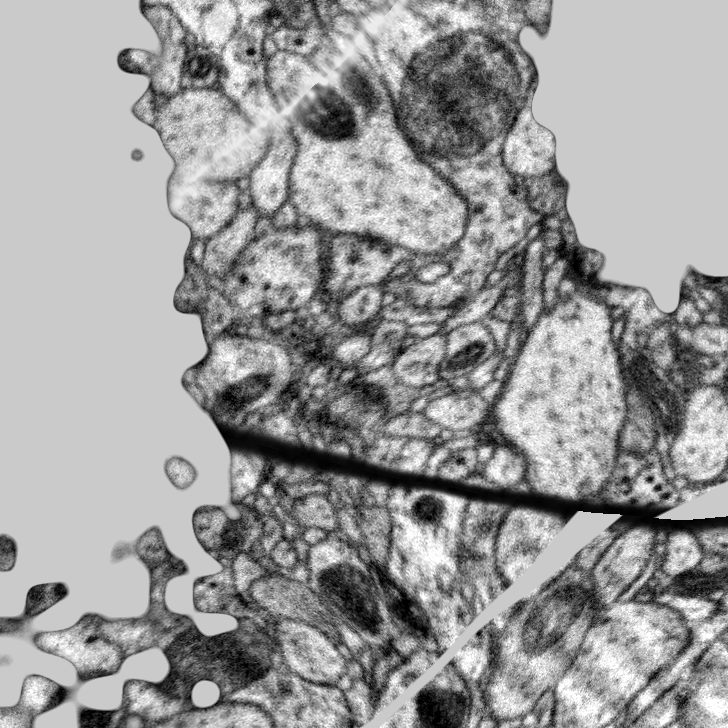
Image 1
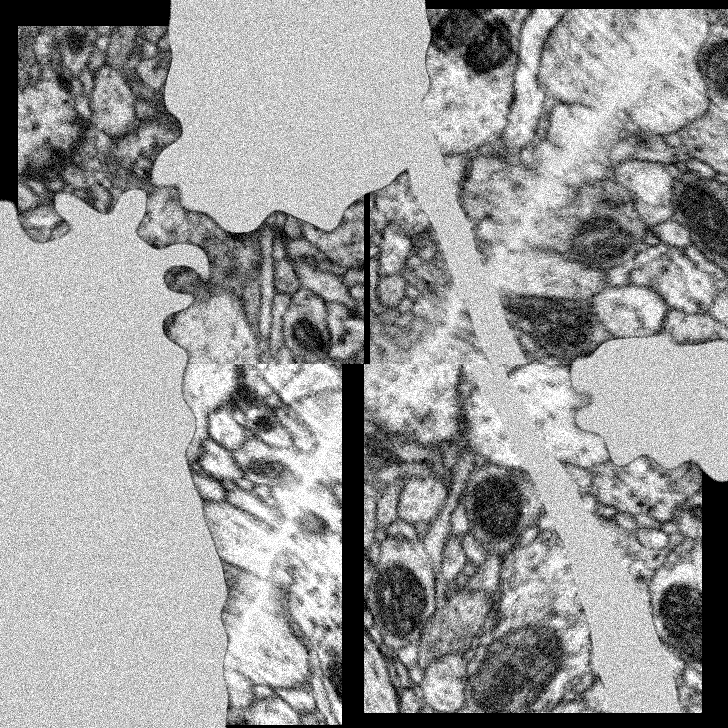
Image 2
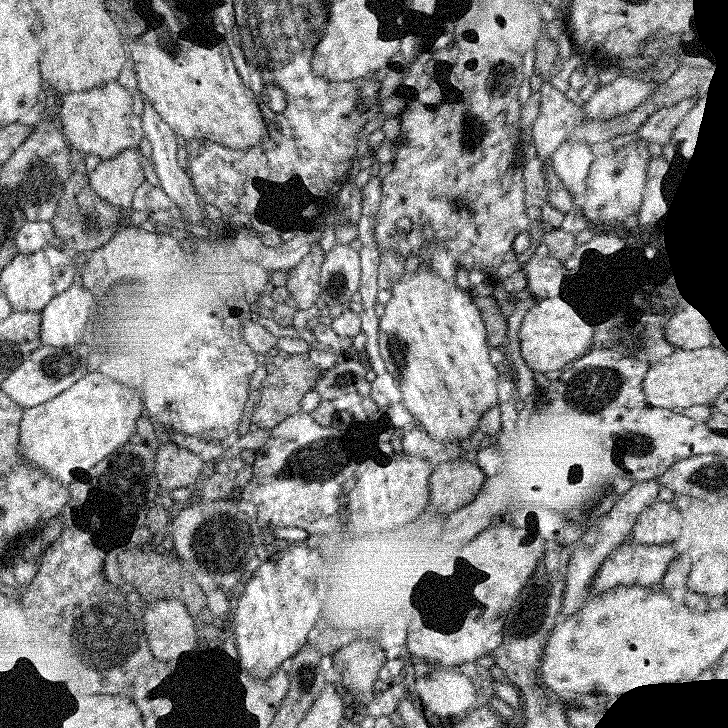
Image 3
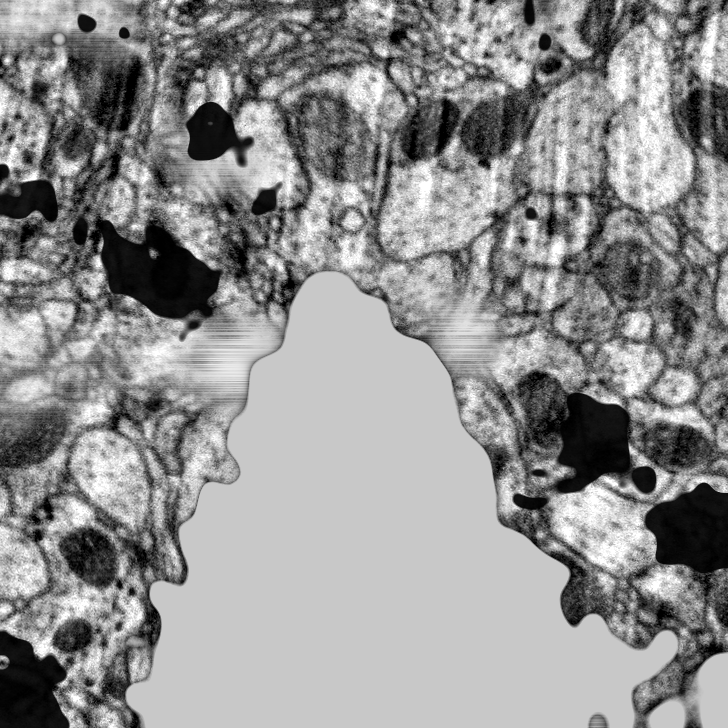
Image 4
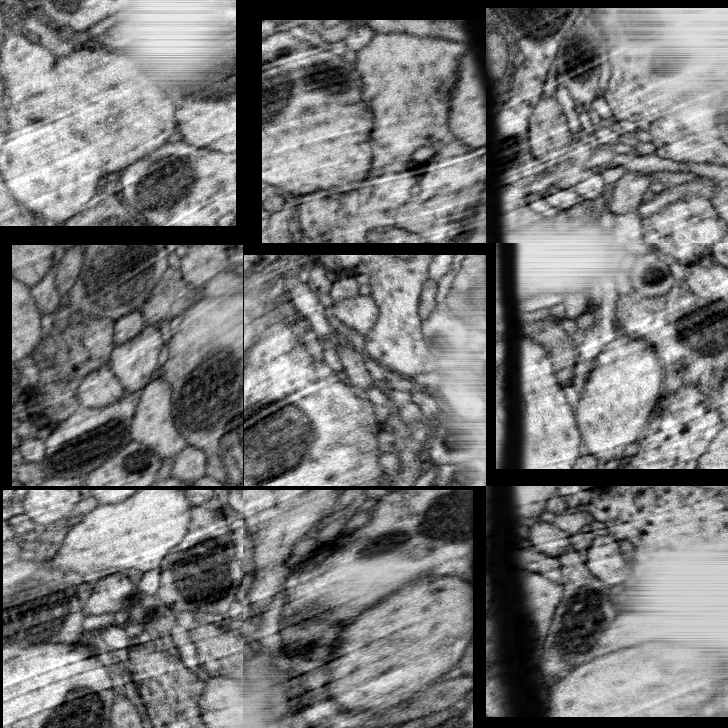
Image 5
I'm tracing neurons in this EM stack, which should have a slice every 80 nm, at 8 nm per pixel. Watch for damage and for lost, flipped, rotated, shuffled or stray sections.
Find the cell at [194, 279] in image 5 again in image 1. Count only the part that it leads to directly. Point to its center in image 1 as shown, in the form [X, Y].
[222, 250]

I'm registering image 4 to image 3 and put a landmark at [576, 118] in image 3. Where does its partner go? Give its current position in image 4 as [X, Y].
[50, 278]

